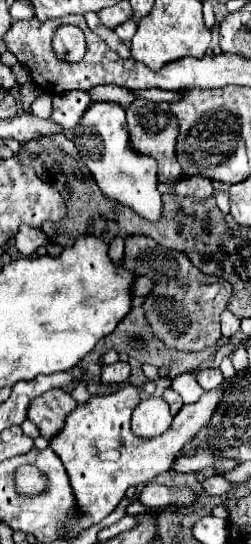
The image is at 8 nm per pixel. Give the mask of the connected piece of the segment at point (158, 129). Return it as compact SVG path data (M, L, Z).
M133 100L127 112L127 132L131 140L131 148L139 154L151 156L157 160L157 176L159 182L179 182L181 166L175 158L175 142L177 142L177 118L171 114L167 102L149 102L149 100Z

